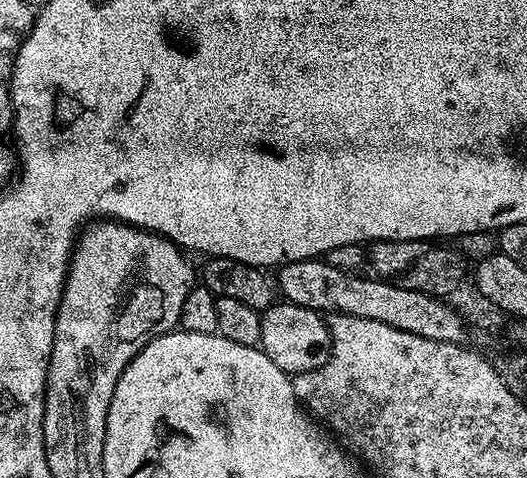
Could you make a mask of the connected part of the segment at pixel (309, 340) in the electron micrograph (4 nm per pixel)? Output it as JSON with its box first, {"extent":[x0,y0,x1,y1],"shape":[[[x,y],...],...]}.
{"extent":[261,302,331,374],"shape":[[[274,302],[261,313],[261,351],[279,366],[279,370],[290,374],[319,370],[331,354],[331,334],[326,317],[322,313],[288,302]]]}

